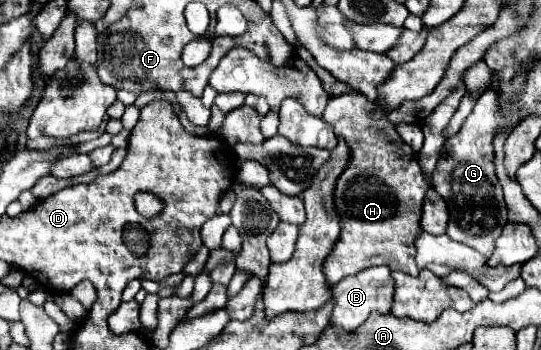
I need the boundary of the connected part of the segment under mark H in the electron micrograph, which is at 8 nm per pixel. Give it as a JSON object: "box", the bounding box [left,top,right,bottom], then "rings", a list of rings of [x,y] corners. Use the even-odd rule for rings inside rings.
{"box":[322,92,428,286],"rings":[[[358,92],[340,94],[328,100],[328,106],[322,114],[322,118],[334,126],[334,134],[342,136],[350,148],[350,166],[346,166],[346,170],[338,178],[336,192],[334,192],[334,206],[338,208],[338,212],[342,212],[340,216],[342,232],[340,232],[338,244],[334,246],[334,252],[326,258],[326,264],[324,264],[326,282],[332,286],[344,276],[358,274],[360,270],[378,266],[378,264],[384,264],[390,270],[400,270],[410,276],[418,276],[418,268],[414,262],[414,254],[416,254],[414,240],[418,236],[416,232],[420,232],[420,208],[422,208],[422,200],[428,186],[422,178],[422,170],[418,166],[416,152],[412,150],[412,146],[408,146],[396,134],[394,124],[382,114],[382,110],[362,108],[362,102],[368,102],[368,100],[366,96]]]}

